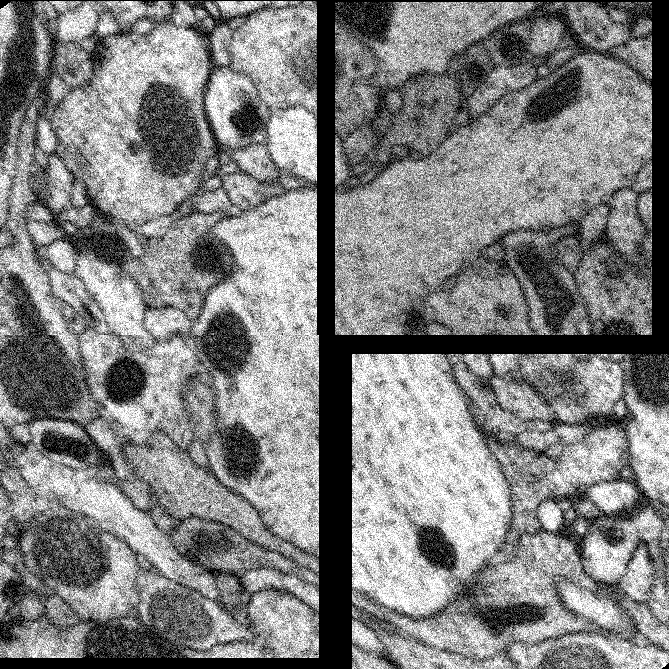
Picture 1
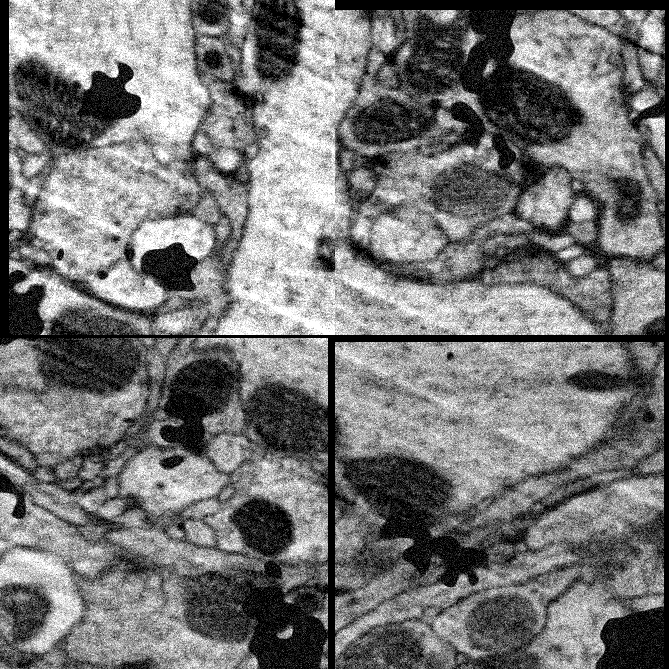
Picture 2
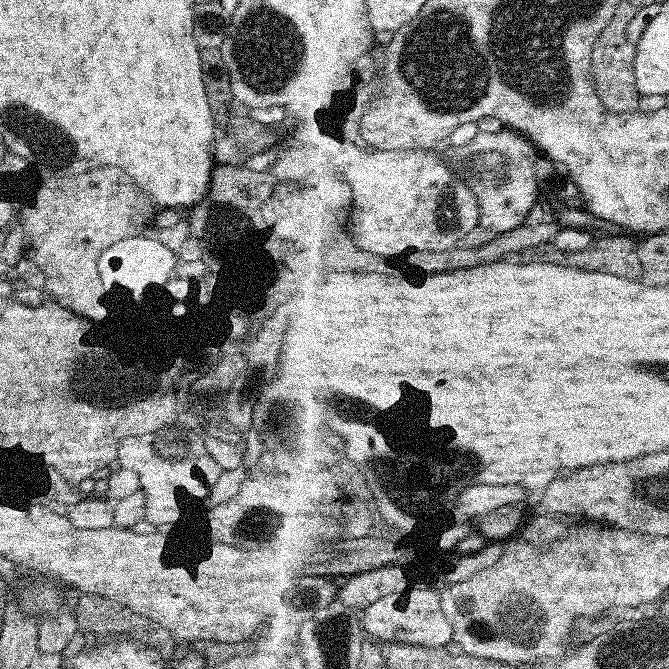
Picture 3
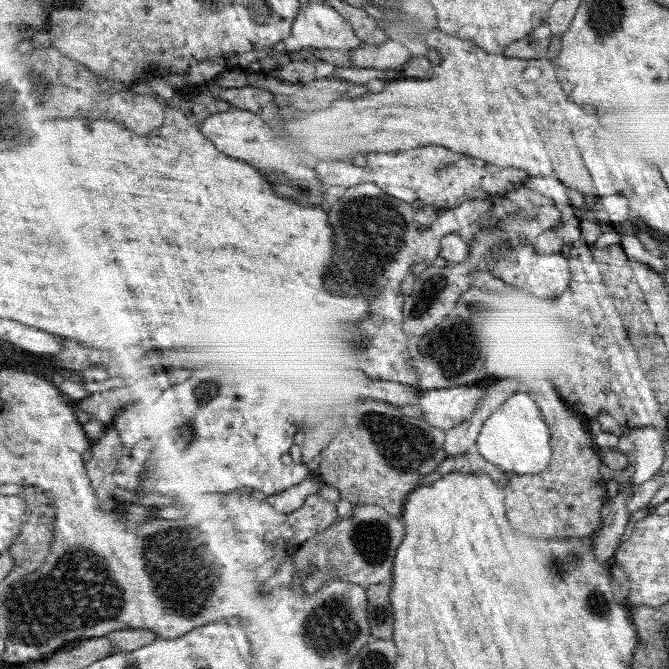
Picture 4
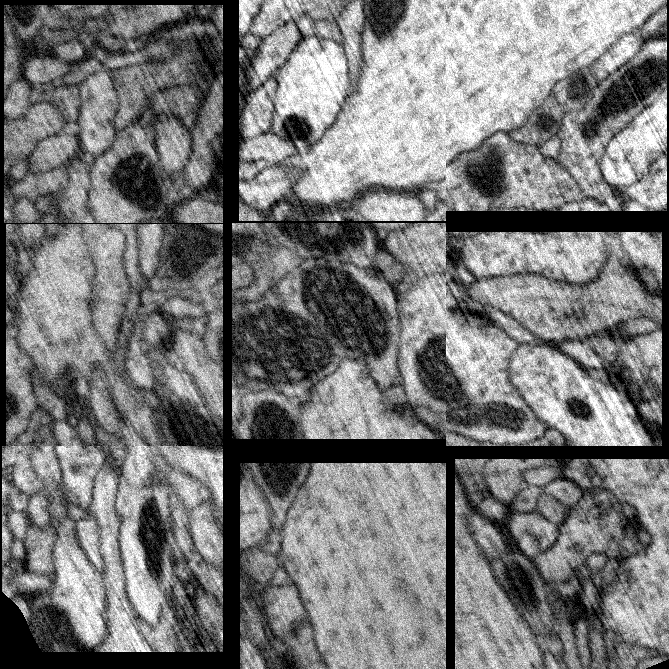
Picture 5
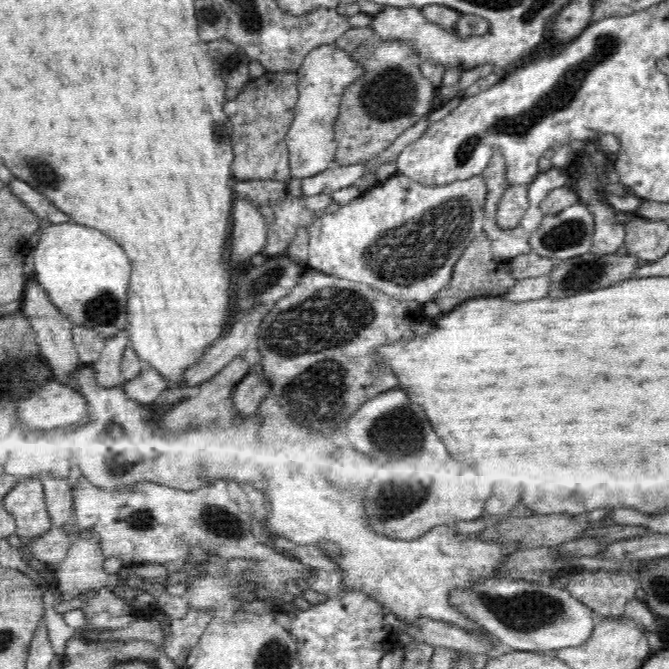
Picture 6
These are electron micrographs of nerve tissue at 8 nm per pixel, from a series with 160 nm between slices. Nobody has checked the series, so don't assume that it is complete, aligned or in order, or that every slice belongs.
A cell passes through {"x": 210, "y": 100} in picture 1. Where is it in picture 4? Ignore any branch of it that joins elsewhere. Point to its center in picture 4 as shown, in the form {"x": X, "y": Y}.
{"x": 444, "y": 409}

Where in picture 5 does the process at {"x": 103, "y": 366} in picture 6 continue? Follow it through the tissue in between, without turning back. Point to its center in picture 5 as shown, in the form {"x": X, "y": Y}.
{"x": 270, "y": 149}

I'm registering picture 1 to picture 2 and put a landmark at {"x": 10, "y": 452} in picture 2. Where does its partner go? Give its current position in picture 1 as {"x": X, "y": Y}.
{"x": 45, "y": 136}

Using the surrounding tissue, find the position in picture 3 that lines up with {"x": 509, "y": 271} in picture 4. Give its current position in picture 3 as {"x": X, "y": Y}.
{"x": 168, "y": 435}

